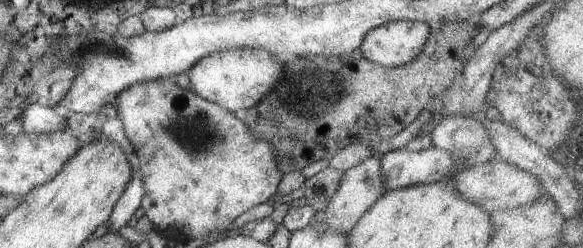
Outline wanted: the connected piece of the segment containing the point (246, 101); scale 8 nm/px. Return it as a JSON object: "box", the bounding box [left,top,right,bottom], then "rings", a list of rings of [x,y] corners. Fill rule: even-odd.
{"box":[187,49,284,112],"rings":[[[232,49],[203,56],[187,71],[193,90],[203,99],[235,112],[255,107],[283,79],[284,65],[266,49]]]}

